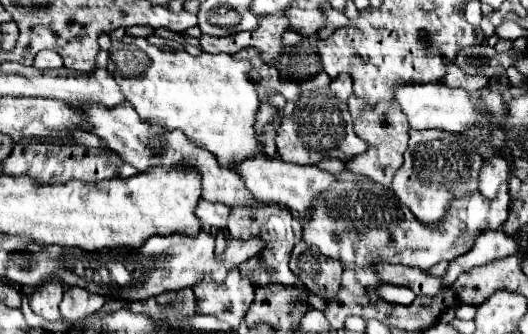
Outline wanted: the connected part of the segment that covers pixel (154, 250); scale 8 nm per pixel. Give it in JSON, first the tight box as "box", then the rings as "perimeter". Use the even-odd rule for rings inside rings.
{"box":[122,230,266,301],"perimeter":[[[201,230],[200,235],[196,237],[180,234],[172,234],[168,237],[156,235],[156,237],[150,237],[146,241],[146,245],[142,245],[142,249],[140,249],[140,261],[146,265],[144,281],[140,285],[122,289],[122,295],[126,295],[126,299],[130,299],[130,301],[144,301],[144,299],[156,297],[164,291],[178,291],[178,289],[192,287],[204,275],[212,275],[216,281],[222,281],[230,269],[256,257],[264,249],[266,249],[266,241],[260,237],[252,237],[248,241],[226,239],[224,253],[220,257],[216,257],[216,237],[208,235],[206,231]],[[146,257],[154,257],[154,261],[148,261]]]}

